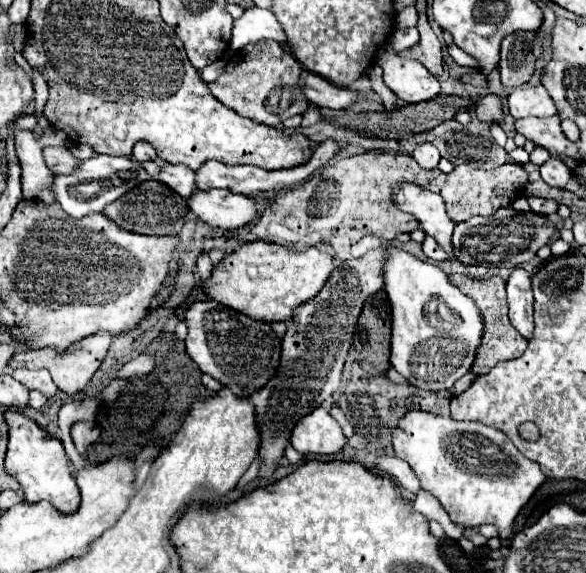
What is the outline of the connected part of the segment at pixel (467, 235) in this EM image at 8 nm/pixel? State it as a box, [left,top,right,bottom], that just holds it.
[451,208,555,268]

